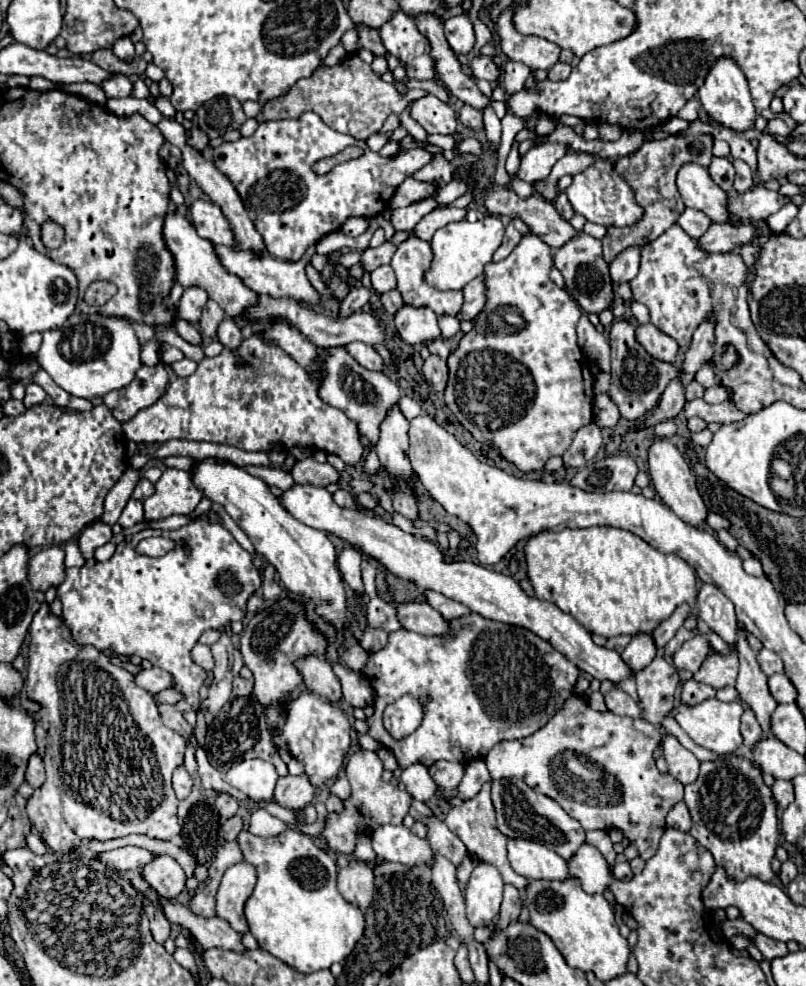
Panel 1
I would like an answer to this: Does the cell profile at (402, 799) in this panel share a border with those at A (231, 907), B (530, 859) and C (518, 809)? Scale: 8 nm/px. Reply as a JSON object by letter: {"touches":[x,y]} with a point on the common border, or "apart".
{"A":"apart","B":"apart","C":"apart"}

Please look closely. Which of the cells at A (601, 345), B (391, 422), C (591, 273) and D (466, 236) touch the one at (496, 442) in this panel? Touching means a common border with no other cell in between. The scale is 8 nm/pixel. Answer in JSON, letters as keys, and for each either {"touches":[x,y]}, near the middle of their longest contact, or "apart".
{"A":{"touches":[576,339]},"B":"apart","C":{"touches":[574,300]},"D":{"touches":[485,267]}}

